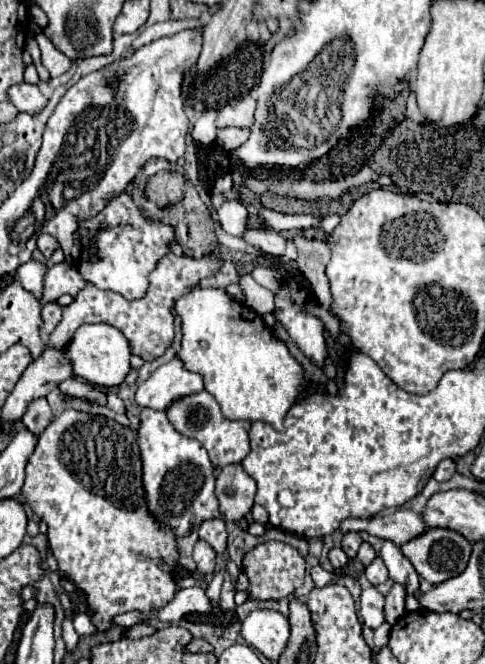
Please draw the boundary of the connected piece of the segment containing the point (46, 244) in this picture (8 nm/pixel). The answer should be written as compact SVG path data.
M42 234L36 244L38 244L38 250L44 254L46 260L48 260L48 258L52 256L52 252L58 248L58 240L56 240L54 236L48 236L48 234Z

